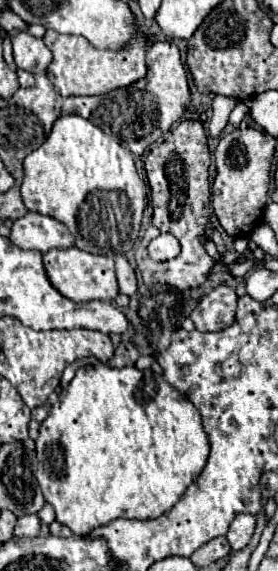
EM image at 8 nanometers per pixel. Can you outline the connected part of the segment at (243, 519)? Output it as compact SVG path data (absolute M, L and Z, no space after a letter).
M238 514L232 524L230 524L230 530L228 530L228 542L232 546L234 552L242 550L250 538L254 534L254 516L252 514Z

